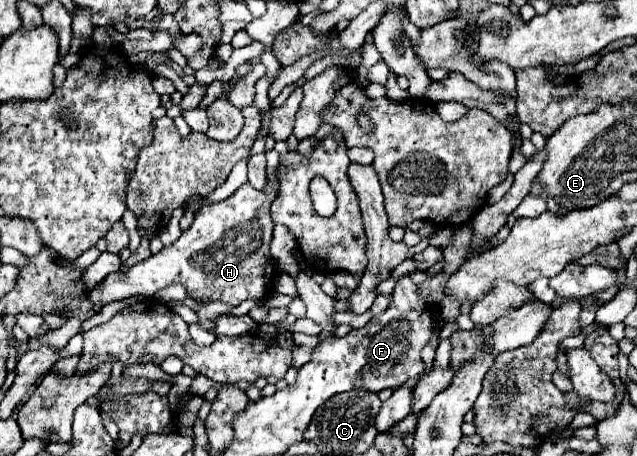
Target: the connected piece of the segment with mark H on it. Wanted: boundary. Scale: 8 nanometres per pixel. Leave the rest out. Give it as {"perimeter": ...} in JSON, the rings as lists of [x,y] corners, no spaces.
{"perimeter":[[[269,182],[267,184],[267,192],[259,192],[255,188],[251,188],[251,184],[243,184],[231,198],[219,202],[219,204],[211,204],[207,208],[203,208],[197,216],[193,226],[181,234],[181,238],[163,248],[159,254],[153,254],[149,260],[143,260],[139,264],[135,264],[127,274],[111,274],[107,276],[101,286],[95,286],[89,294],[91,302],[101,302],[101,304],[109,304],[115,300],[123,300],[135,294],[141,296],[155,296],[157,290],[167,288],[173,282],[179,282],[187,288],[189,296],[195,300],[221,300],[229,306],[239,306],[243,300],[261,300],[269,294],[269,282],[275,280],[273,272],[269,268],[275,268],[275,262],[269,254],[269,242],[271,242],[271,232],[273,232],[273,222],[269,216],[269,206],[275,200],[275,188]]]}

